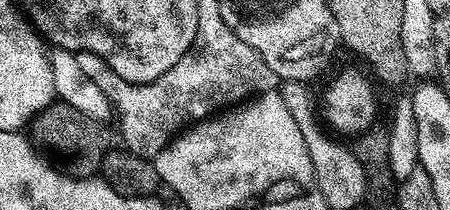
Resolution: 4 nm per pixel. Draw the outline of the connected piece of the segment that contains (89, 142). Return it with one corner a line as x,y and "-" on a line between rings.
54,102
48,104
38,116
31,121
31,139
38,149
60,171
74,178
93,178
100,173
103,158
111,151
109,132
106,125
99,120
87,118
75,106

